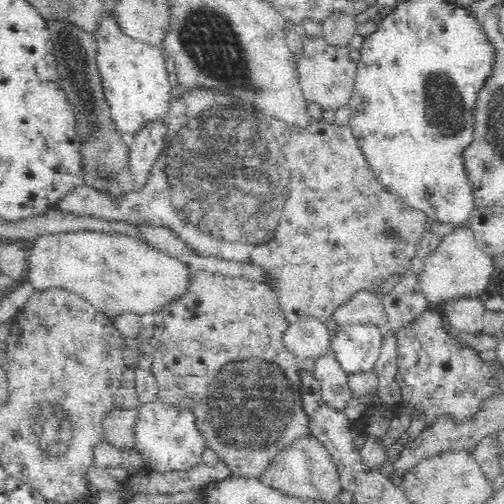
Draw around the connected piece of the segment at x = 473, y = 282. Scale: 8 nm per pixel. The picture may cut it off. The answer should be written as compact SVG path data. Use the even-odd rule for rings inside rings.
M457 227L450 234L444 235L423 262L423 269L416 279L426 293L426 300L437 305L486 292L488 280L494 272L491 257L479 248L470 228Z

